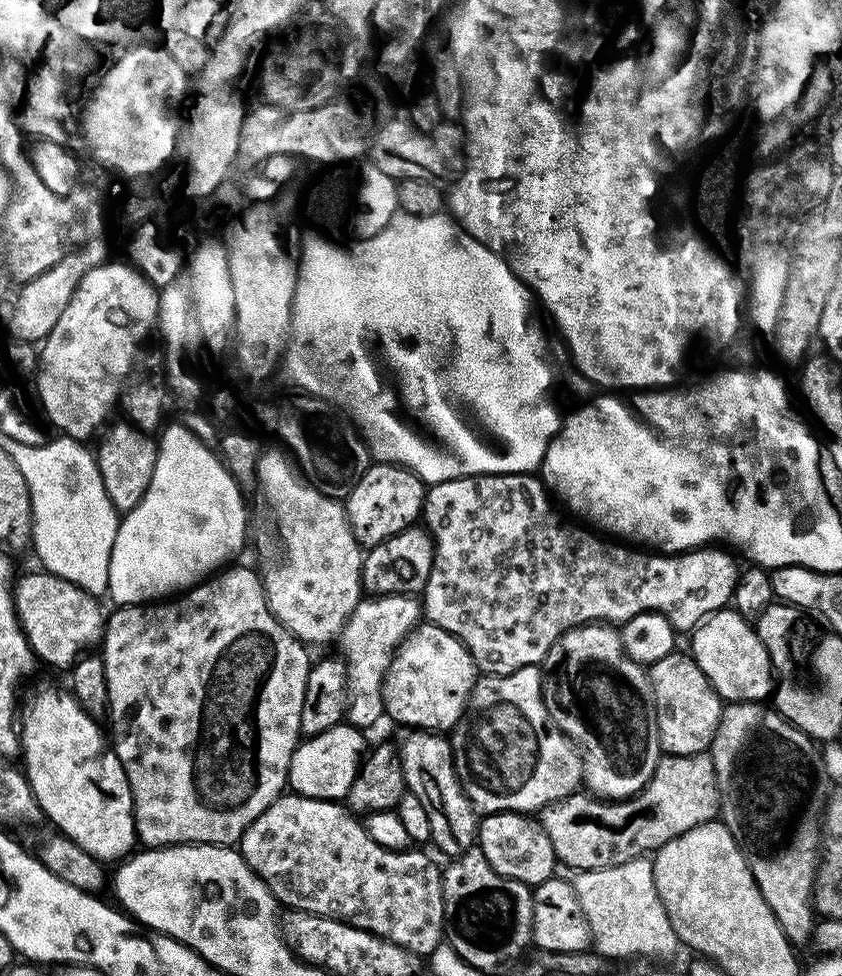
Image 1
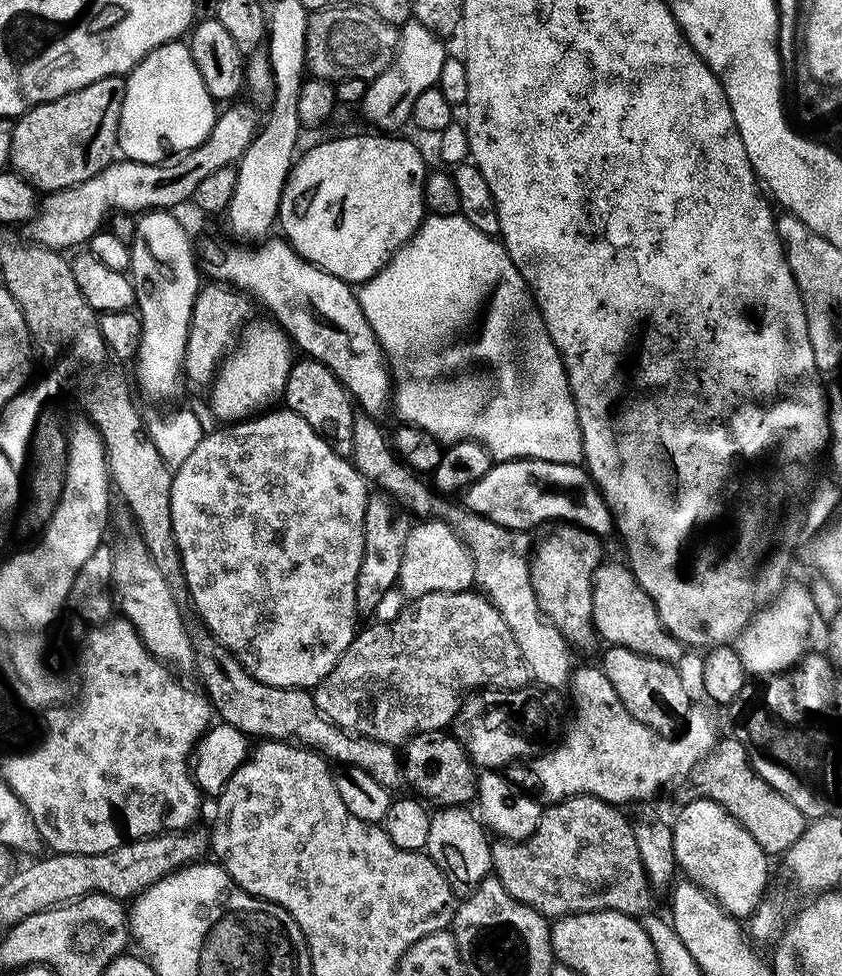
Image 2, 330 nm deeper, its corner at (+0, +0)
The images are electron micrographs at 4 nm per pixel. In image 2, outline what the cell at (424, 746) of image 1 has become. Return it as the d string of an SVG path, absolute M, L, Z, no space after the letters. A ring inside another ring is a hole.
M444 806L432 812L426 855L444 871L453 885L471 889L492 872L492 844L489 833L475 811L464 806Z

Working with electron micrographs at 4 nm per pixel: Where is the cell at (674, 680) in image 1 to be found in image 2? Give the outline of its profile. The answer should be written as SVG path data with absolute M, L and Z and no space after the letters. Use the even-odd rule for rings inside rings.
M612 646L607 650L609 652L604 656L602 667L606 678L610 678L610 686L618 690L622 706L626 706L626 710L630 710L630 714L647 728L653 728L661 734L671 733L672 720L679 716L680 719L687 717L690 711L690 701L682 686L677 665L667 660L656 660L629 648Z

